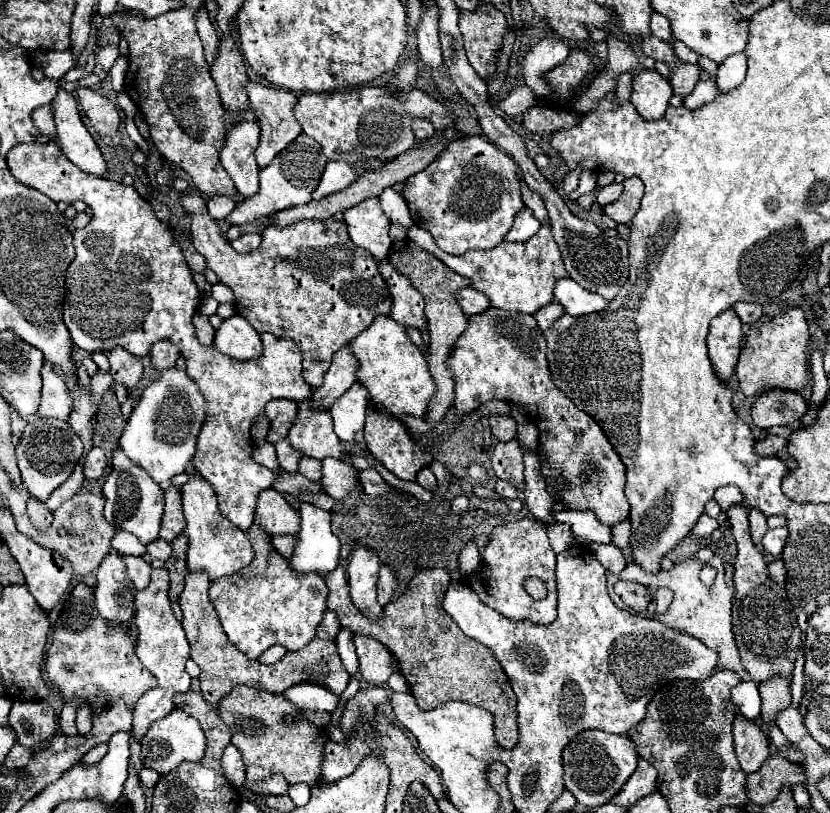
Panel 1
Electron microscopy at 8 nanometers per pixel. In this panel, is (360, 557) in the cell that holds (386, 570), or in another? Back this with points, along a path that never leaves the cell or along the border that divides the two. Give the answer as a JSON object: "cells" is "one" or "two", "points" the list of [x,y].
{"cells":"two","points":[[381,564],[381,568],[379,570],[379,580],[377,585],[377,598],[380,605],[384,606]]}

